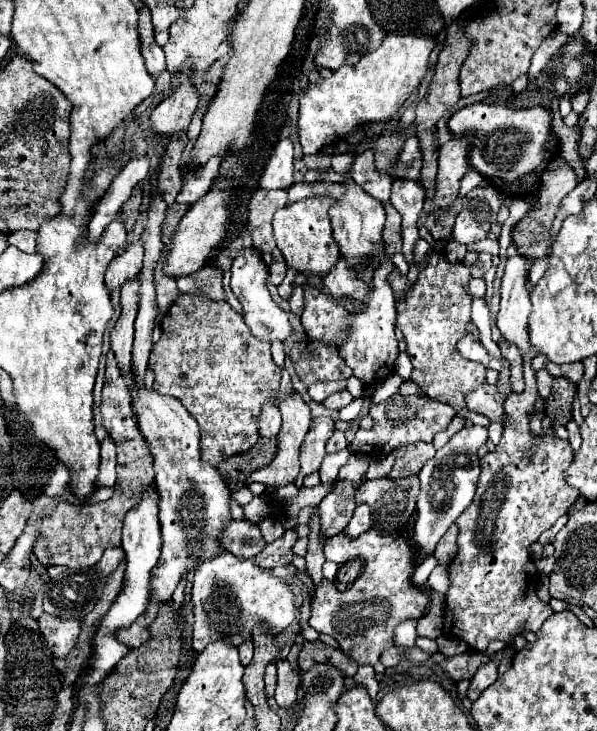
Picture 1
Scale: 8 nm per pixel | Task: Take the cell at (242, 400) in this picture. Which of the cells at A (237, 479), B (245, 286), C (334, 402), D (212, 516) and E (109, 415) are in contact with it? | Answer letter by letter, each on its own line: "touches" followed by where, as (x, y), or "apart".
A: touches (237, 452)
B: touches (251, 331)
C: apart
D: touches (193, 418)
E: apart

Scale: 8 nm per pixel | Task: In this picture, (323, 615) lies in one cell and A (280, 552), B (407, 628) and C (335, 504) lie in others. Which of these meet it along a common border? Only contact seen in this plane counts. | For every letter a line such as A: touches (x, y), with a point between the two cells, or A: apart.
A: apart
B: touches (397, 625)
C: touches (333, 535)

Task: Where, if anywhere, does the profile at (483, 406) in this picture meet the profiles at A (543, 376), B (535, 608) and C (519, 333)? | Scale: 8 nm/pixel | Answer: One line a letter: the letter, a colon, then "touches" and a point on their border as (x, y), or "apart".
A: apart
B: touches (503, 411)
C: apart

